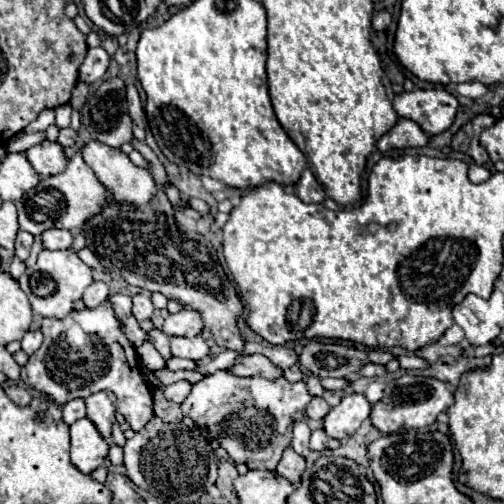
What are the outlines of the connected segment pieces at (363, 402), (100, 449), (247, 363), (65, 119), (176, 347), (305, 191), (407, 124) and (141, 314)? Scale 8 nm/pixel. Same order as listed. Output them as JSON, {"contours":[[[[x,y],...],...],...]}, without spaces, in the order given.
{"contours":[[[[346,394],[342,402],[326,414],[324,430],[330,438],[346,442],[370,416],[370,410],[372,406],[364,394]]],[[[82,418],[70,426],[70,458],[76,468],[90,474],[104,464],[108,456],[108,440],[100,436],[92,420]]],[[[252,354],[252,356],[238,356],[236,364],[232,364],[232,368],[228,368],[228,372],[232,372],[234,376],[260,376],[260,378],[268,378],[268,380],[276,380],[278,376],[282,376],[282,370],[276,368],[266,356],[260,354]]],[[[64,104],[64,106],[58,106],[56,108],[56,126],[58,128],[70,126],[70,112],[72,112],[72,106],[70,104]]],[[[172,336],[170,338],[170,348],[172,348],[174,356],[188,358],[188,360],[202,360],[208,354],[208,346],[200,336],[194,336],[194,338]]],[[[306,168],[306,170],[302,172],[302,178],[300,178],[298,184],[296,184],[296,196],[298,196],[300,200],[304,200],[304,202],[322,202],[322,200],[326,198],[324,188],[322,188],[320,182],[314,178],[314,174],[312,174],[310,168]]],[[[400,118],[396,122],[396,126],[378,140],[376,146],[378,151],[384,153],[392,149],[402,149],[406,146],[418,148],[418,146],[426,146],[426,144],[428,144],[426,132],[416,122],[412,122],[408,118]]],[[[136,294],[136,296],[132,296],[132,302],[134,302],[132,314],[136,316],[136,320],[150,320],[152,318],[154,304],[148,294]]]]}

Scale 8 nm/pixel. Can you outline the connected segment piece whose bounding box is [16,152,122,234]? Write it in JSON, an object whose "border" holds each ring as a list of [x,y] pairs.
{"border":[[[76,152],[70,158],[70,164],[62,174],[42,178],[36,188],[28,190],[16,202],[16,208],[18,208],[20,230],[26,230],[30,234],[42,234],[44,230],[50,230],[50,228],[64,228],[64,230],[82,228],[92,216],[98,216],[104,208],[108,208],[108,206],[116,208],[120,204],[122,202],[118,202],[112,196],[112,192],[108,192],[108,188],[104,188],[104,184],[100,184],[98,176],[82,160],[80,152]]]}

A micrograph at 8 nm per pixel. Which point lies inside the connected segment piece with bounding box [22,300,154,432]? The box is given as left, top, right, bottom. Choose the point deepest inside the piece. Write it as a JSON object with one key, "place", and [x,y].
{"place":[87,351]}

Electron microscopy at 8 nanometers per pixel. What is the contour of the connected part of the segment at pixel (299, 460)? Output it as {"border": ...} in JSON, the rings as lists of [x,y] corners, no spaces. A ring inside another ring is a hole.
{"border":[[[286,448],[282,460],[280,460],[278,468],[276,468],[276,472],[280,476],[284,476],[286,480],[290,480],[294,486],[298,486],[300,484],[300,476],[302,476],[304,470],[306,470],[304,458],[300,454],[296,454],[292,448]]]}

